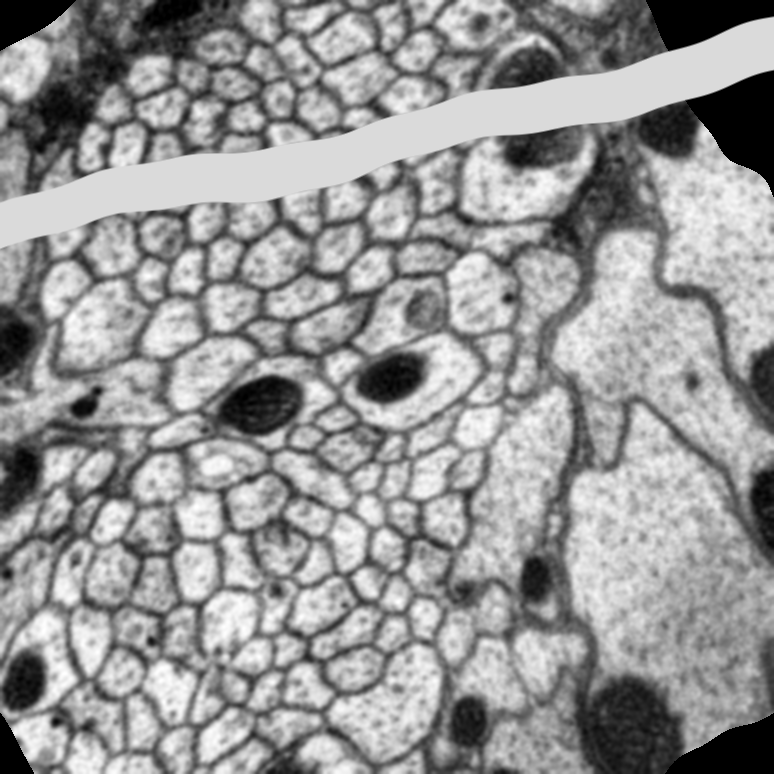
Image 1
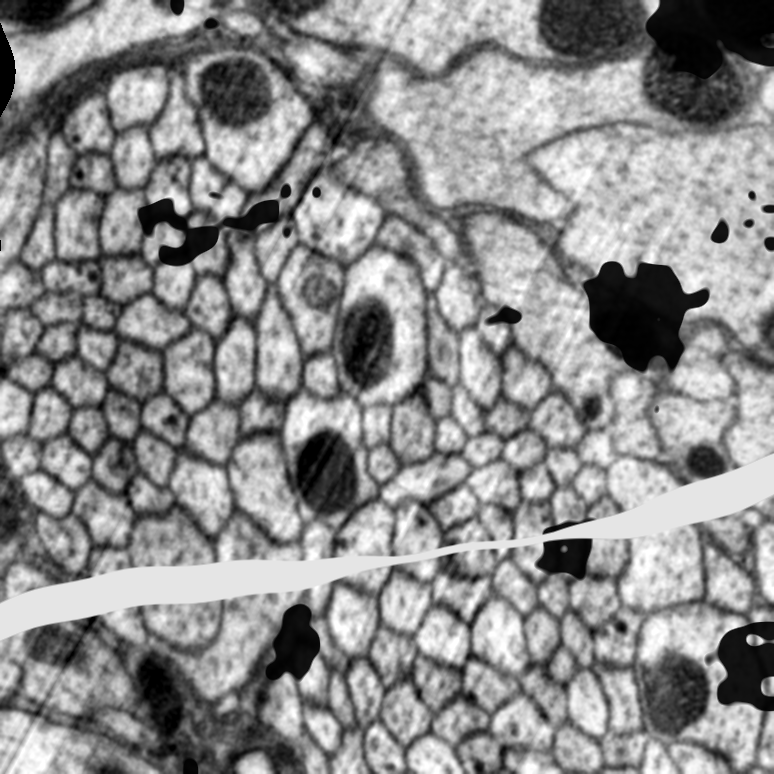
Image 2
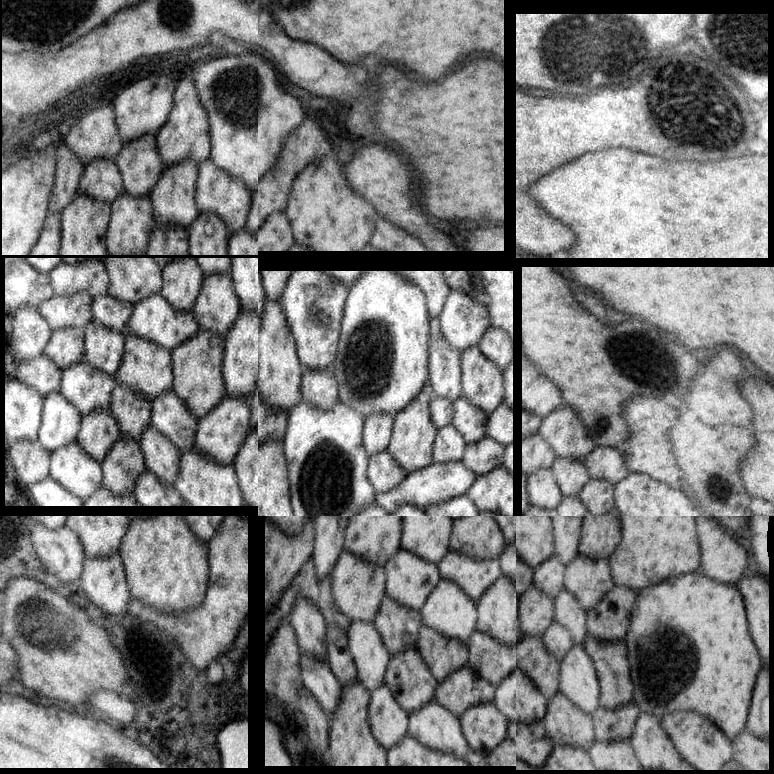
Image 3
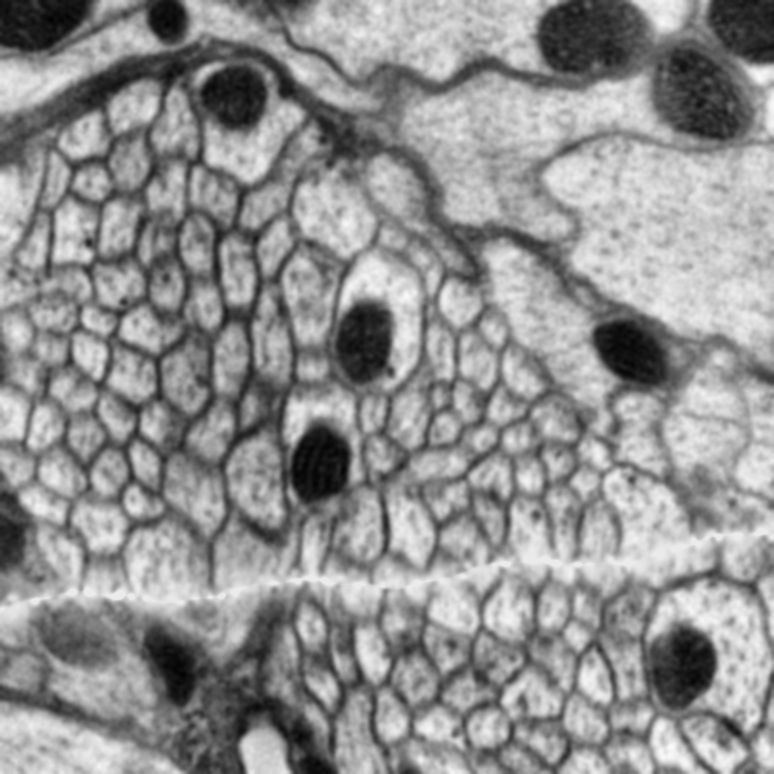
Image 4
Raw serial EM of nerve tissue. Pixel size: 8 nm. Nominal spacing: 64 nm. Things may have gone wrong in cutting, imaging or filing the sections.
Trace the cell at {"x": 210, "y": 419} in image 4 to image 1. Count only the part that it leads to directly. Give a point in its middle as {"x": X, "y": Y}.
{"x": 229, "y": 308}

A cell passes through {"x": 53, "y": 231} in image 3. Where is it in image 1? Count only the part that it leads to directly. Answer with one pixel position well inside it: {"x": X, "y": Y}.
{"x": 307, "y": 23}

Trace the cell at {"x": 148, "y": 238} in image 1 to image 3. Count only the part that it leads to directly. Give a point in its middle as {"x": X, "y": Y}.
{"x": 123, "y": 468}

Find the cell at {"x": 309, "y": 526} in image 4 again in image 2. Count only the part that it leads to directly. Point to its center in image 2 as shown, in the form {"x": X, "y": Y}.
{"x": 318, "y": 540}

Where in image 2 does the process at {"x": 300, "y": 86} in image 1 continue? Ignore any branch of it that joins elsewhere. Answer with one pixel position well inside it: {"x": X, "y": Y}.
{"x": 62, "y": 277}

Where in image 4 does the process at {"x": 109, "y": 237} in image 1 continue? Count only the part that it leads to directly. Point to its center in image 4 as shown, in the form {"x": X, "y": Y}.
{"x": 106, "y": 524}

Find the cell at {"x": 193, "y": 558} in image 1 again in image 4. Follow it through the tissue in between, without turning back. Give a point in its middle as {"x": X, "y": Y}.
{"x": 454, "y": 606}

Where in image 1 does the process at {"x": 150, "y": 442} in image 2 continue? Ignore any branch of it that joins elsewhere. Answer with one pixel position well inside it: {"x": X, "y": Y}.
{"x": 187, "y": 277}

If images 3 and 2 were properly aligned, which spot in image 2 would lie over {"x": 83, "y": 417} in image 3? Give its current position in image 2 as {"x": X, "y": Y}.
{"x": 75, "y": 407}

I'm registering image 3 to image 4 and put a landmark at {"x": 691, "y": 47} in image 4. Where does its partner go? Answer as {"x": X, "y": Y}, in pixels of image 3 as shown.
{"x": 694, "y": 60}

